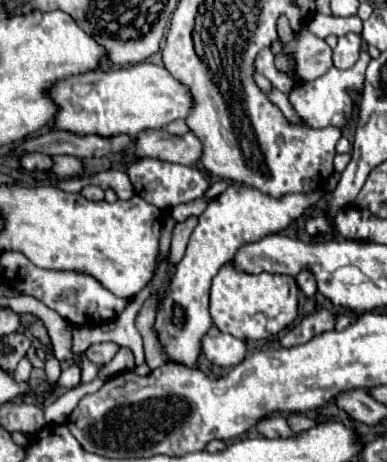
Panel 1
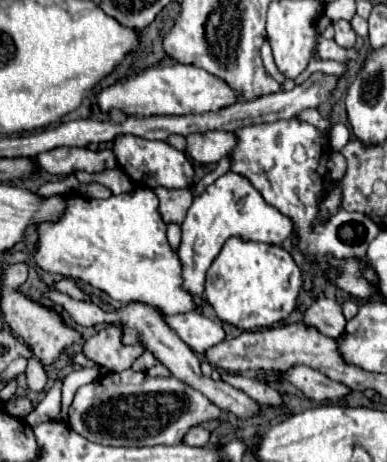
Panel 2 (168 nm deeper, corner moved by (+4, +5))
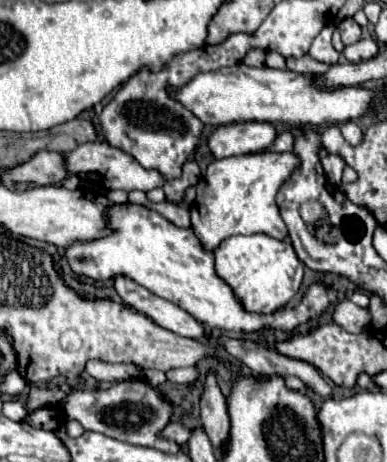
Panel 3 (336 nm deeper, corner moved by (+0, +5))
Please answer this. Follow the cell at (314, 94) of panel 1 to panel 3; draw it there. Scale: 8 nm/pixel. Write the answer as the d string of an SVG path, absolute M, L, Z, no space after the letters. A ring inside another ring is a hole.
M327 24L319 36L313 40L311 44L311 50L309 50L309 56L317 62L323 62L323 64L337 64L339 62L339 52L333 48L331 44L331 34L333 34L333 24Z

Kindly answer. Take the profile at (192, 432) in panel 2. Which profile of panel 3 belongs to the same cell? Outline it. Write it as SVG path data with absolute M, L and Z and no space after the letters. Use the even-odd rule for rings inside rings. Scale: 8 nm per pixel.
M171 422L171 424L167 424L167 428L163 430L163 436L175 440L179 446L185 446L187 440L191 438L191 428L187 428L187 426L179 424L179 422Z

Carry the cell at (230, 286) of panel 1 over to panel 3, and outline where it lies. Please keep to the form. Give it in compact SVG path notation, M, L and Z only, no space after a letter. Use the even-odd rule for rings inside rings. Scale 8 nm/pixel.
M265 234L251 236L229 236L225 238L215 254L215 274L231 286L235 298L247 312L273 314L289 304L299 292L303 282L303 262L297 258L291 242L275 240Z

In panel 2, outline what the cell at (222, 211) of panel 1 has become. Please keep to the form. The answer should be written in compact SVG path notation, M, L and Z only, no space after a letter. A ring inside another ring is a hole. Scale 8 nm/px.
M235 172L219 176L199 196L195 196L181 228L183 228L183 240L179 246L179 258L183 262L183 280L185 288L193 294L195 302L201 302L205 272L229 236L235 234L265 244L281 244L293 232L291 220L283 216L277 208L269 206L263 200L261 192L245 176Z

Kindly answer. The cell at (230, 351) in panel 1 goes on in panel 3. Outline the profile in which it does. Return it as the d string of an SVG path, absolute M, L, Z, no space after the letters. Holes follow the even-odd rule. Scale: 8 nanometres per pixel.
M117 276L115 290L123 298L125 304L129 304L137 312L149 316L161 328L167 328L179 336L187 336L187 338L195 338L195 340L205 336L203 324L199 320L195 320L189 312L185 312L183 308L175 306L173 302L169 302L165 298L155 296L153 292L139 286L137 282L133 282L125 276Z

